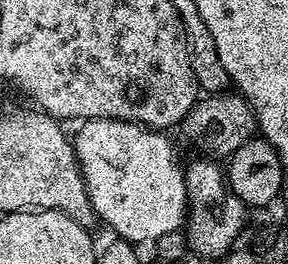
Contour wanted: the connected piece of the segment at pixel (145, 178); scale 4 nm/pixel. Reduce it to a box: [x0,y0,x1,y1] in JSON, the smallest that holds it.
[73,119,188,245]

